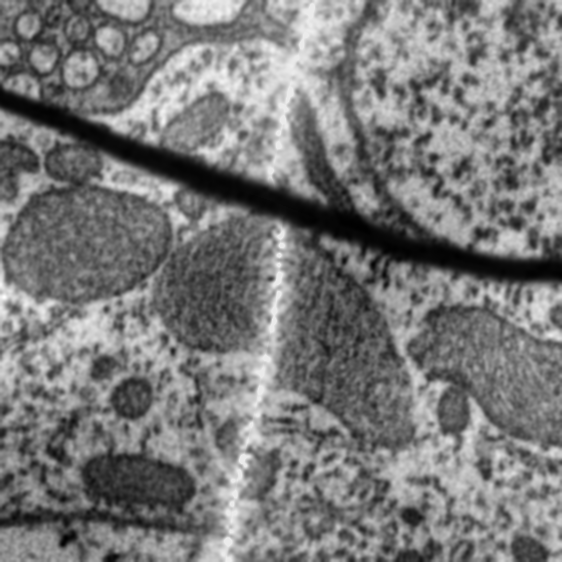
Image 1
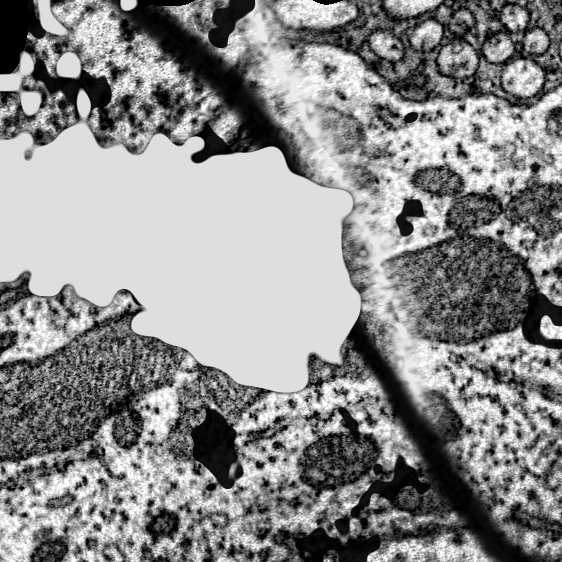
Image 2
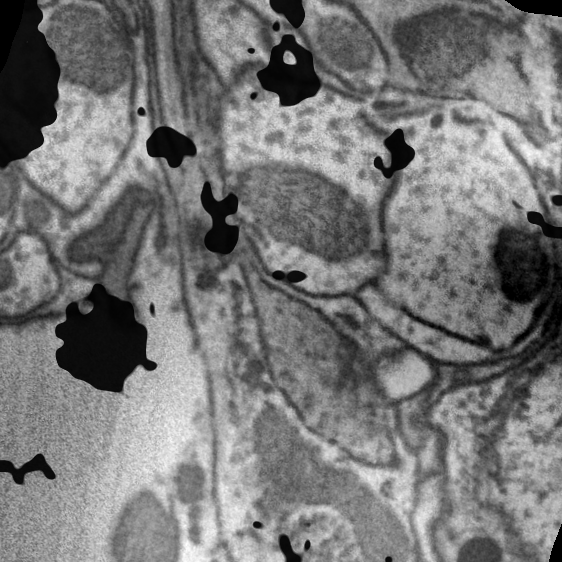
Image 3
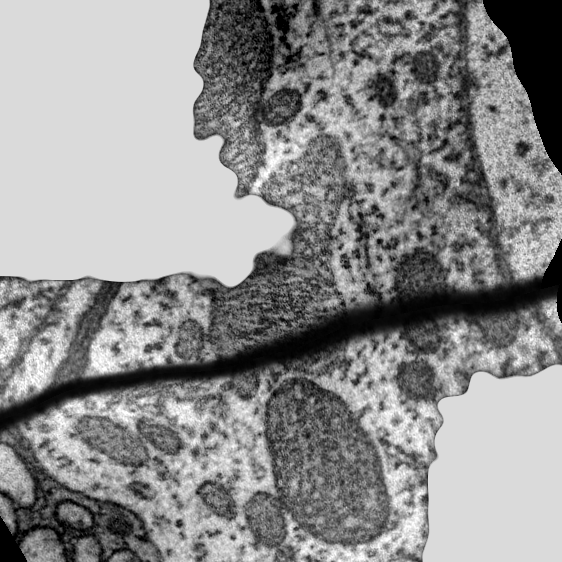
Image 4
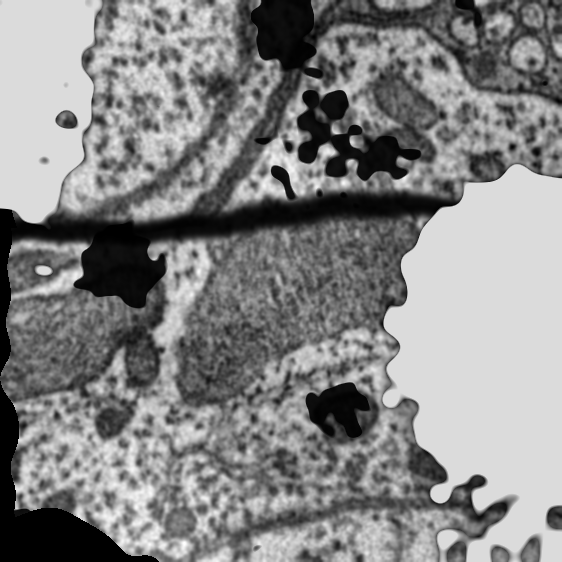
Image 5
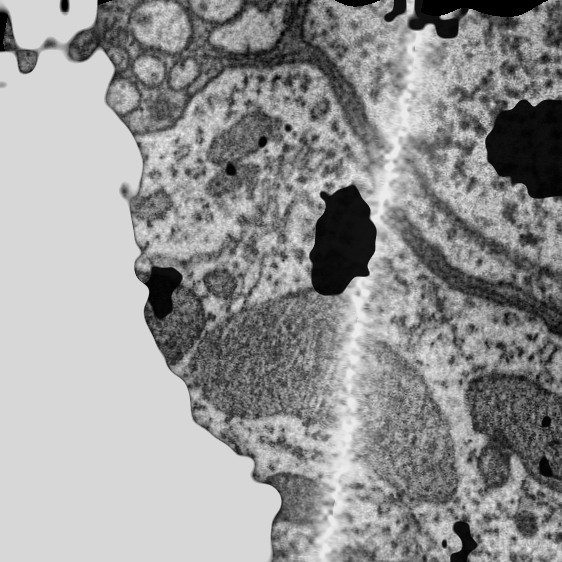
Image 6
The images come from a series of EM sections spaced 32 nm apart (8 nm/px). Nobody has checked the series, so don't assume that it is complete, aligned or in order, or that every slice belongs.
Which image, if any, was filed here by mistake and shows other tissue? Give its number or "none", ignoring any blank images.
3

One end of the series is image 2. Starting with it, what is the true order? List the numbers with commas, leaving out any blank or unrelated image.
2, 4, 1, 6, 5

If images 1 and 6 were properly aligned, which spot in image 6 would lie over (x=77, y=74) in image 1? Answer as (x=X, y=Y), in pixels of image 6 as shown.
(x=118, y=100)

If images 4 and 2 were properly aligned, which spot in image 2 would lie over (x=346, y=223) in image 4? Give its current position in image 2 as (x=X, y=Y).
(x=248, y=427)

